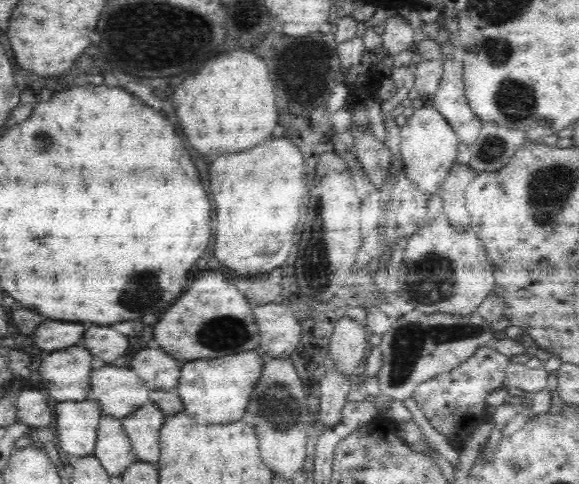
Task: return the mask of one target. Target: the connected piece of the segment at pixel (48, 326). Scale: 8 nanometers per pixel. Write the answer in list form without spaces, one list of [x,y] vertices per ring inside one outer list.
[[[43,322],[35,332],[35,344],[47,352],[75,346],[83,338],[83,326],[71,322]]]

